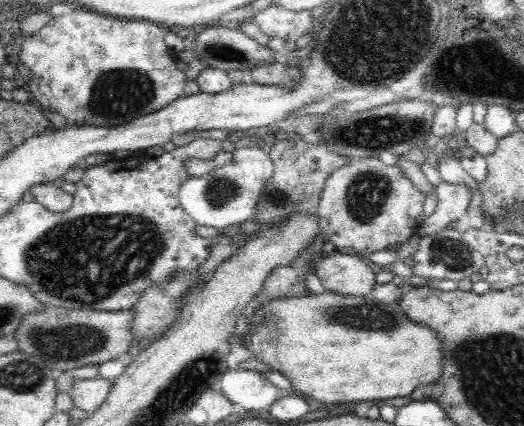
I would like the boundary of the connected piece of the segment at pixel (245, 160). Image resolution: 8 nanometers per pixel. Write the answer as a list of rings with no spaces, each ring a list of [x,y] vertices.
[[[264,146],[242,147],[232,153],[225,166],[209,171],[202,177],[189,177],[181,184],[178,199],[184,211],[199,224],[219,230],[253,219],[261,192],[274,172],[273,161]]]

